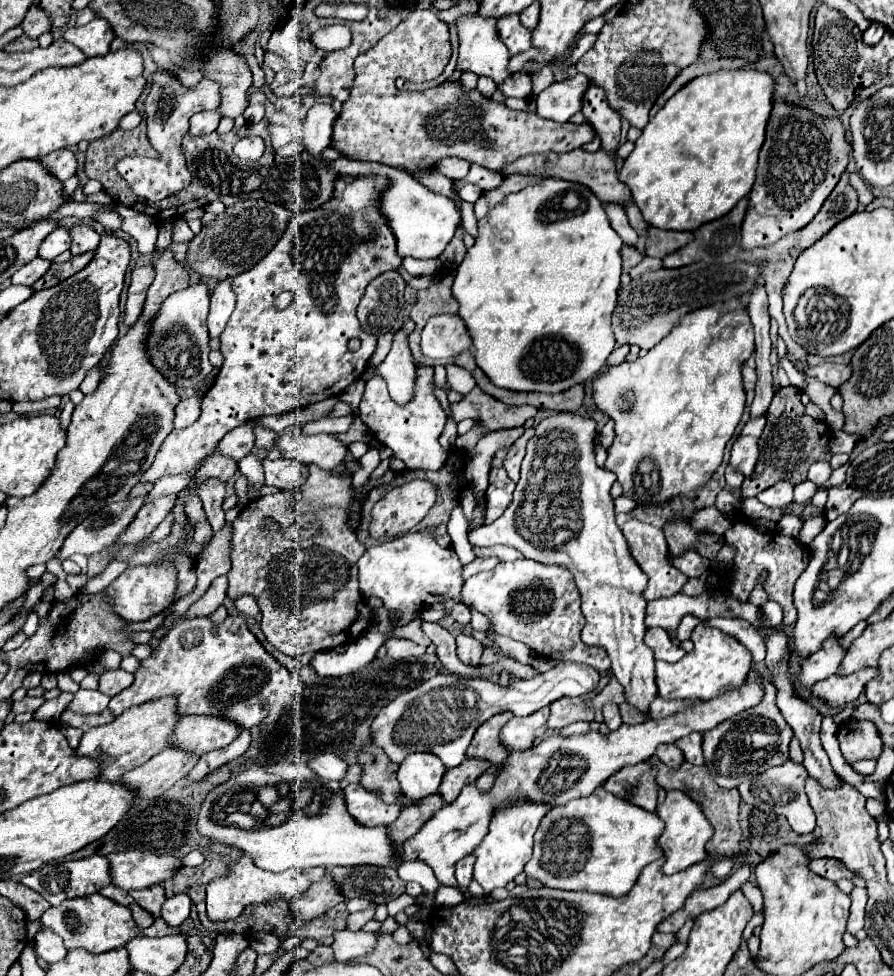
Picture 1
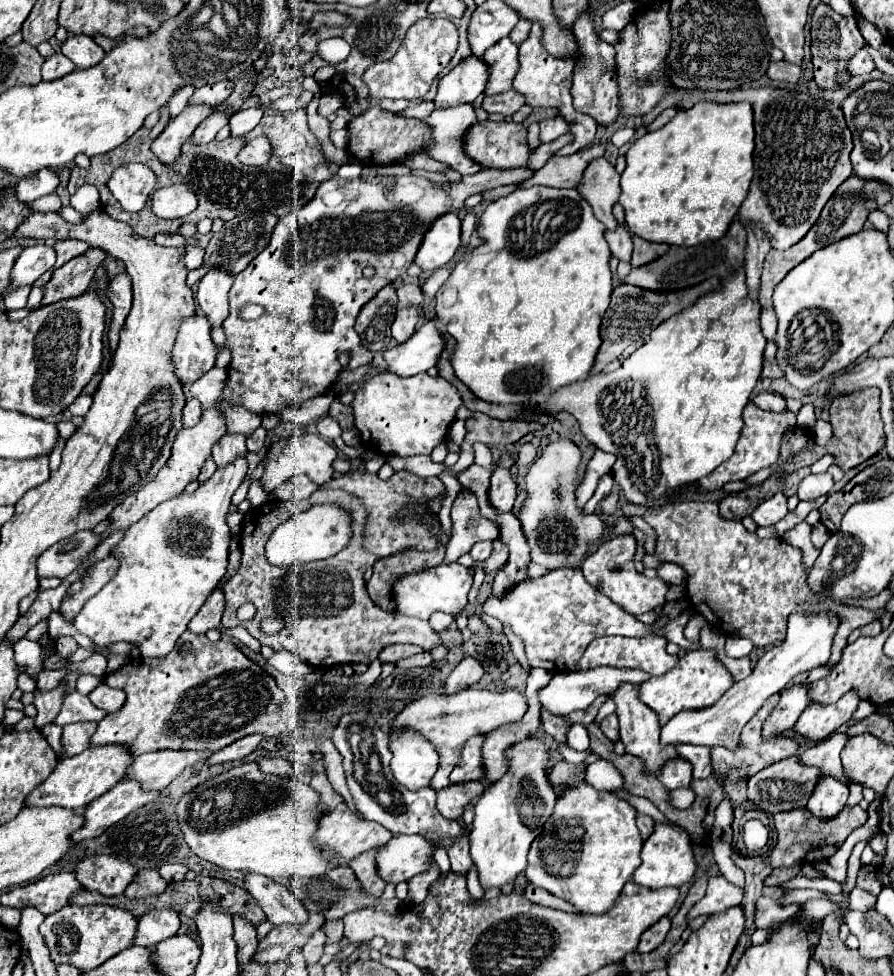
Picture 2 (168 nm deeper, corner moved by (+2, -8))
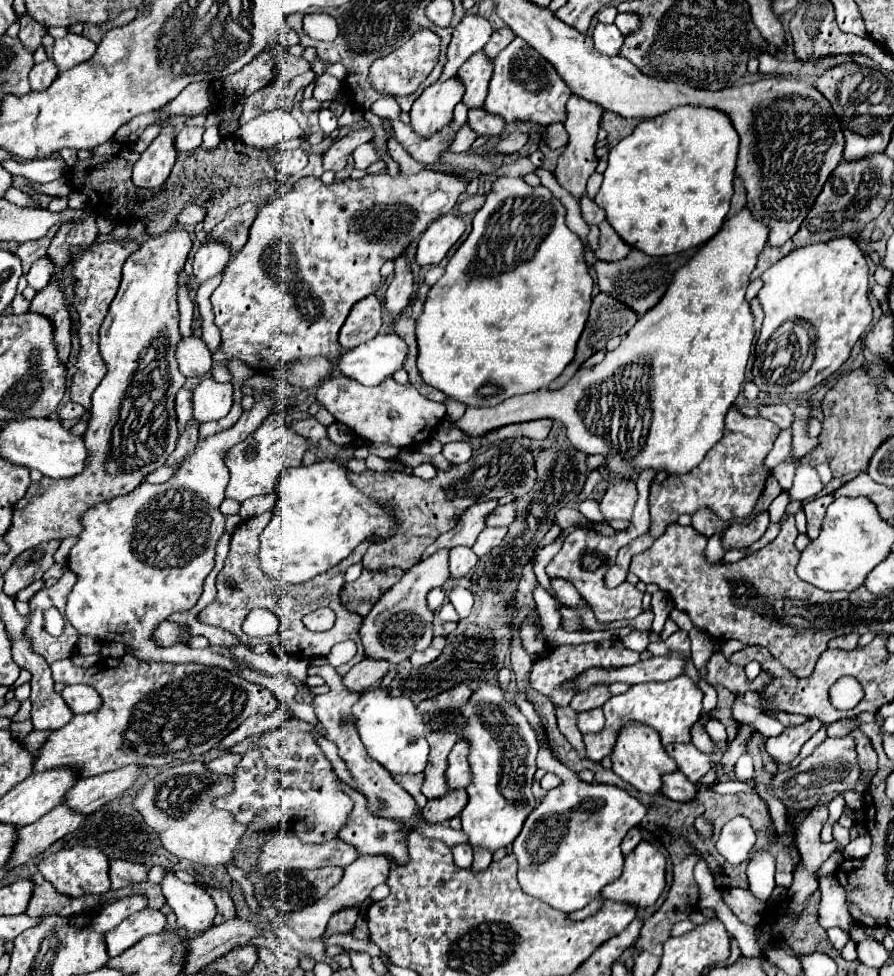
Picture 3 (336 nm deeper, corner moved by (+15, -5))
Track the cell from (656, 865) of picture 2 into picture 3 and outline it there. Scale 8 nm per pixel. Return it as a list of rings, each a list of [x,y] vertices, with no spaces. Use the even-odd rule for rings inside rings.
[[[642,841],[642,843],[626,857],[620,879],[616,879],[614,883],[606,885],[606,887],[600,891],[600,895],[602,895],[602,899],[612,899],[612,901],[618,901],[618,903],[632,903],[632,905],[636,905],[638,909],[650,907],[650,905],[656,903],[656,899],[660,897],[660,893],[662,893],[664,887],[666,887],[664,869],[666,869],[666,859],[662,857],[662,853],[660,853],[654,845]]]

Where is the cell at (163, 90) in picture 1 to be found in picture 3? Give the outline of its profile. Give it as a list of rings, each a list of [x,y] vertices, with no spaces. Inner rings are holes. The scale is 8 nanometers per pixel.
[[[164,125],[160,135],[150,143],[150,147],[140,155],[134,165],[132,181],[136,187],[160,187],[174,163],[176,163],[176,149],[174,149],[174,129]]]

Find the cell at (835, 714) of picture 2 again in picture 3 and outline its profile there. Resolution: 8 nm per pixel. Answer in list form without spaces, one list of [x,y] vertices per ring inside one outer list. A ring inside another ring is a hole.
[[[810,719],[808,723],[800,725],[800,727],[792,727],[786,729],[782,735],[778,737],[770,737],[766,739],[766,753],[774,759],[776,765],[790,765],[790,761],[800,753],[802,745],[822,727],[822,723],[818,719]]]

